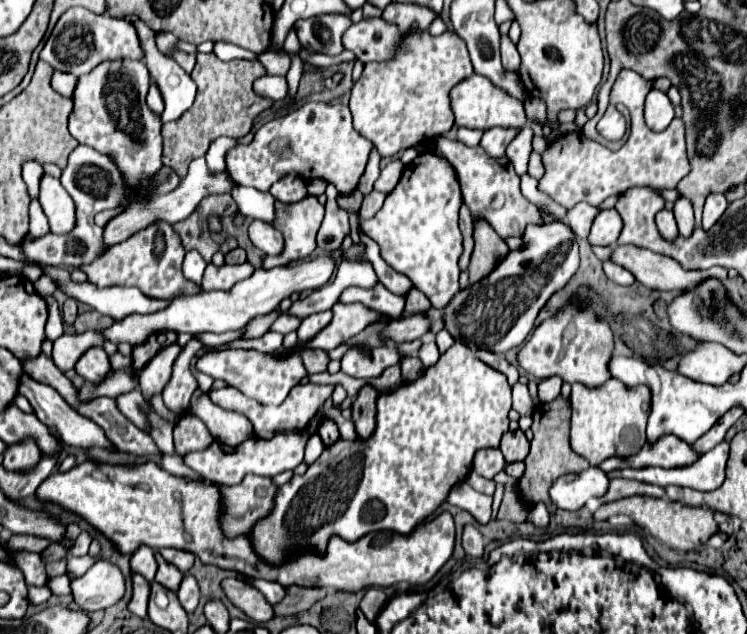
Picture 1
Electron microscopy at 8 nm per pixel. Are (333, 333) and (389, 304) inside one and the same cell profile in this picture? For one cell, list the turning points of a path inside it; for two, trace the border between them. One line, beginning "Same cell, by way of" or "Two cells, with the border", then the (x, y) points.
Two cells, with the border (339, 301), (346, 304), (364, 304), (364, 306), (367, 306), (368, 308), (375, 310), (376, 312), (389, 316), (392, 320)

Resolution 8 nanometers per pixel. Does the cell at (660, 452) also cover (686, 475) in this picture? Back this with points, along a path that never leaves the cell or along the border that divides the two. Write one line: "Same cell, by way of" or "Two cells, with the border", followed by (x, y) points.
Two cells, with the border (606, 473), (622, 468), (638, 469), (645, 468), (646, 466), (677, 468), (678, 466), (688, 466), (688, 464), (695, 462), (699, 455)

